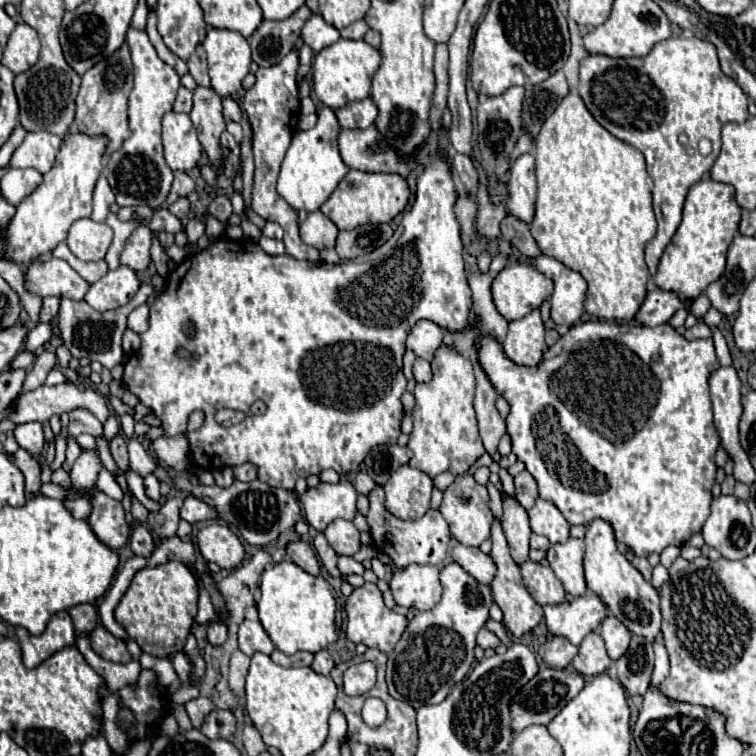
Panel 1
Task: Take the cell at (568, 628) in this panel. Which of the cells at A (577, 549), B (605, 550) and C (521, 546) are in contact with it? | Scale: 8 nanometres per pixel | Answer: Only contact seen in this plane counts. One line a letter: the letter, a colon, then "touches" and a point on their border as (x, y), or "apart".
A: touches (578, 596)
B: touches (600, 599)
C: apart

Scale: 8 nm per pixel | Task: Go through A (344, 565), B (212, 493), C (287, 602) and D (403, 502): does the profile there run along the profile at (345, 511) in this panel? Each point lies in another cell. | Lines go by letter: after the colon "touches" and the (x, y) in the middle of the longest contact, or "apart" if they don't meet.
A: apart
B: touches (301, 507)
C: apart
D: apart

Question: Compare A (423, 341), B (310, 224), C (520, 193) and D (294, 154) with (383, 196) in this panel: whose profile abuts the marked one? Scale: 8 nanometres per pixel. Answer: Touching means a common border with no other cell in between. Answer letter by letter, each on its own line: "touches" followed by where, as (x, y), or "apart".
A: apart
B: touches (330, 219)
C: apart
D: touches (334, 190)

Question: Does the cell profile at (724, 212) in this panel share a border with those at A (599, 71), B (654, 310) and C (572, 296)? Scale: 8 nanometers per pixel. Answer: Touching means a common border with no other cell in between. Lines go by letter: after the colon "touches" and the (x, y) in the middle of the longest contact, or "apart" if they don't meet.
A: touches (679, 224)
B: touches (670, 291)
C: apart

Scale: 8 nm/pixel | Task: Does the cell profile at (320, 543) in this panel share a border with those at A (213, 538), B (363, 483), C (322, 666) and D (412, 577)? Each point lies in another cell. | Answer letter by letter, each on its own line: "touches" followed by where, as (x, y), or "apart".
A: apart
B: apart
C: apart
D: apart

